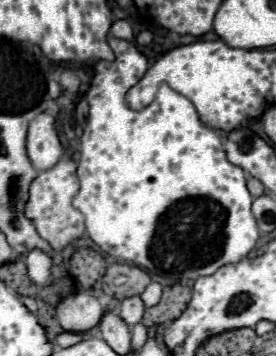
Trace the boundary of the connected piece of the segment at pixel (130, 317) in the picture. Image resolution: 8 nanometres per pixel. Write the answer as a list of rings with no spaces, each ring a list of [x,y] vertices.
[[[130,296],[130,298],[124,298],[122,300],[122,306],[120,306],[120,316],[124,318],[126,324],[136,324],[142,320],[142,314],[144,314],[144,302],[140,296]]]

